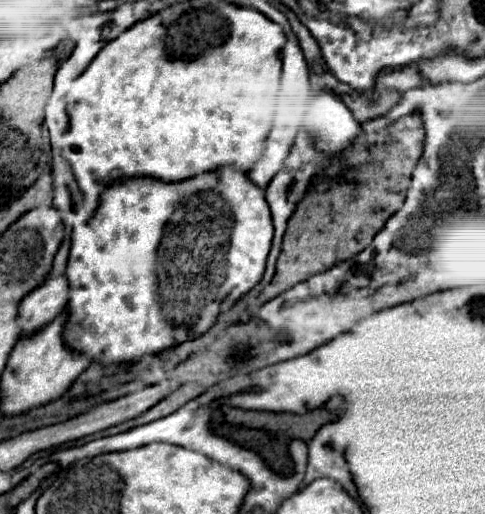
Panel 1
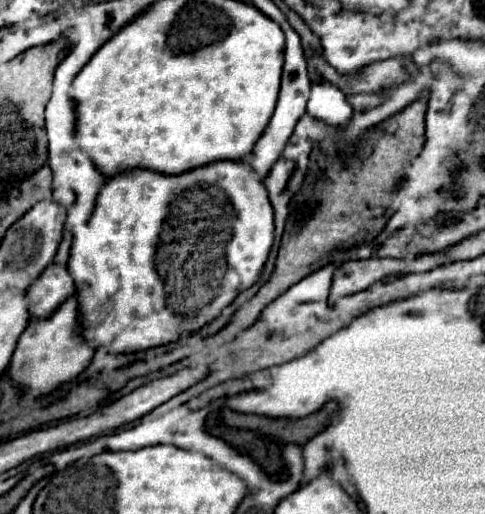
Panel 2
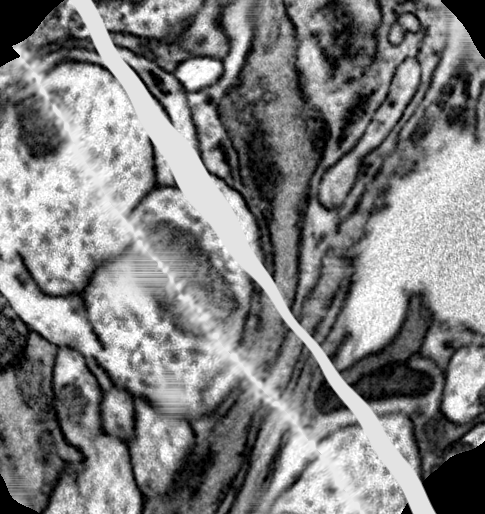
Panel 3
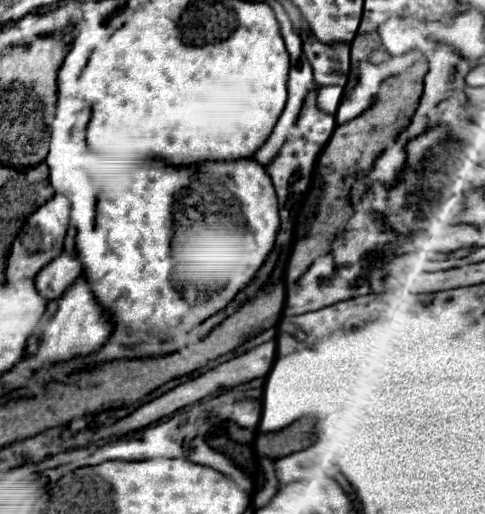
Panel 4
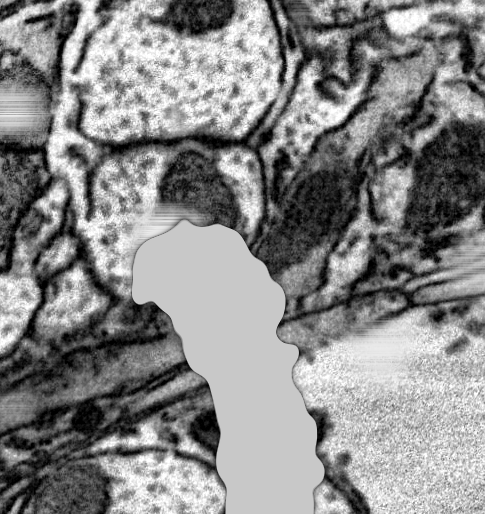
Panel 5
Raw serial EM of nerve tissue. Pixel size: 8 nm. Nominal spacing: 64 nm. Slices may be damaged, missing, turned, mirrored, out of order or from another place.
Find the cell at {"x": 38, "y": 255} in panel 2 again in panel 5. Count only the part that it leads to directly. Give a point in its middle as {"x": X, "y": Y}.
{"x": 44, "y": 219}

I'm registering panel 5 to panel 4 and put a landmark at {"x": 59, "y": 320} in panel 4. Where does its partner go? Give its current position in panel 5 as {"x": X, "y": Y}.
{"x": 55, "y": 312}

